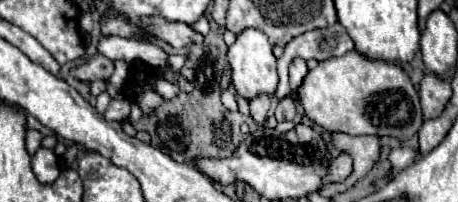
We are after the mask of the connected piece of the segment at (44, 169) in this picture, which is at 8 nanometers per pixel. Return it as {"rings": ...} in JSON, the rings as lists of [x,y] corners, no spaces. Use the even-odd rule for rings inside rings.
{"rings":[[[38,148],[32,156],[32,170],[42,184],[52,184],[62,172],[62,160],[50,148]]]}

